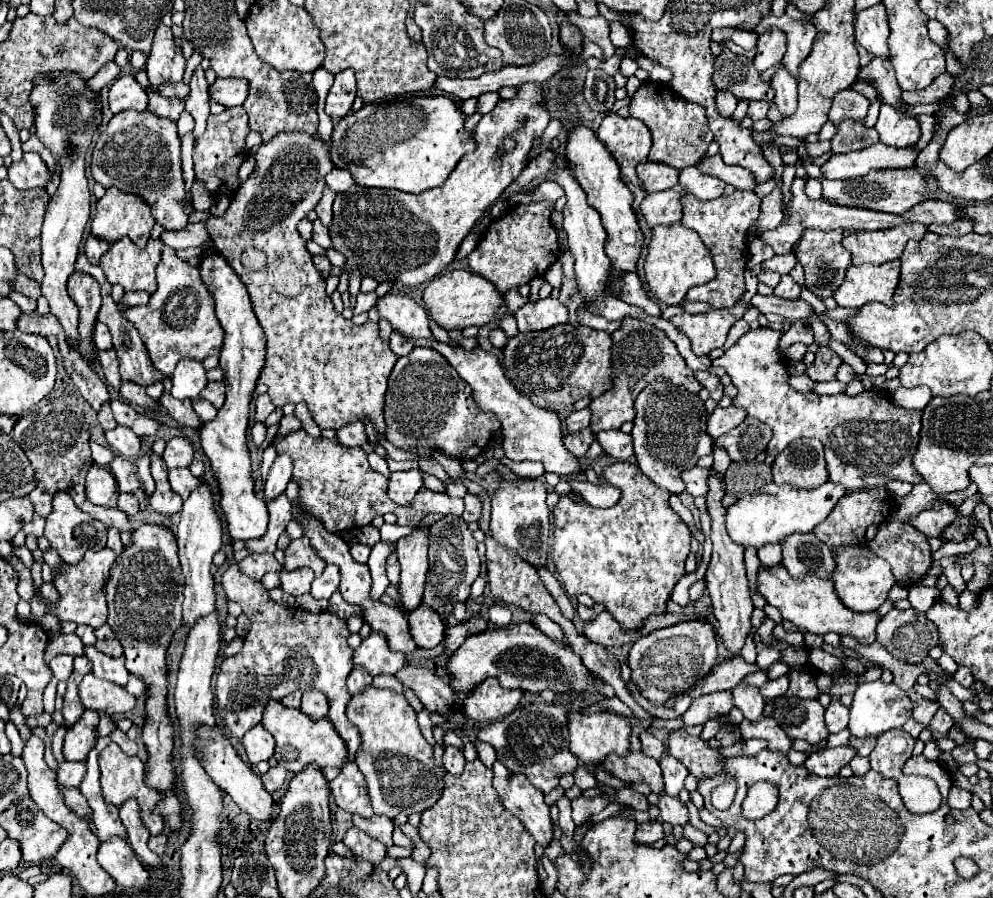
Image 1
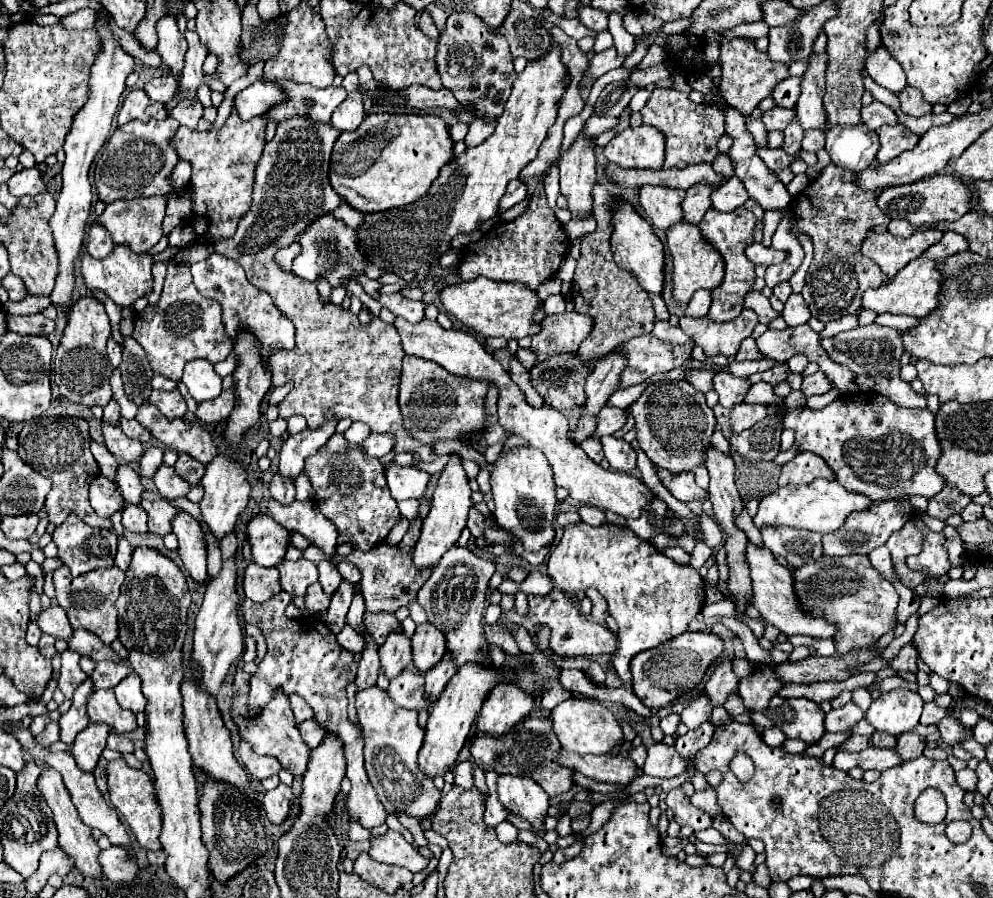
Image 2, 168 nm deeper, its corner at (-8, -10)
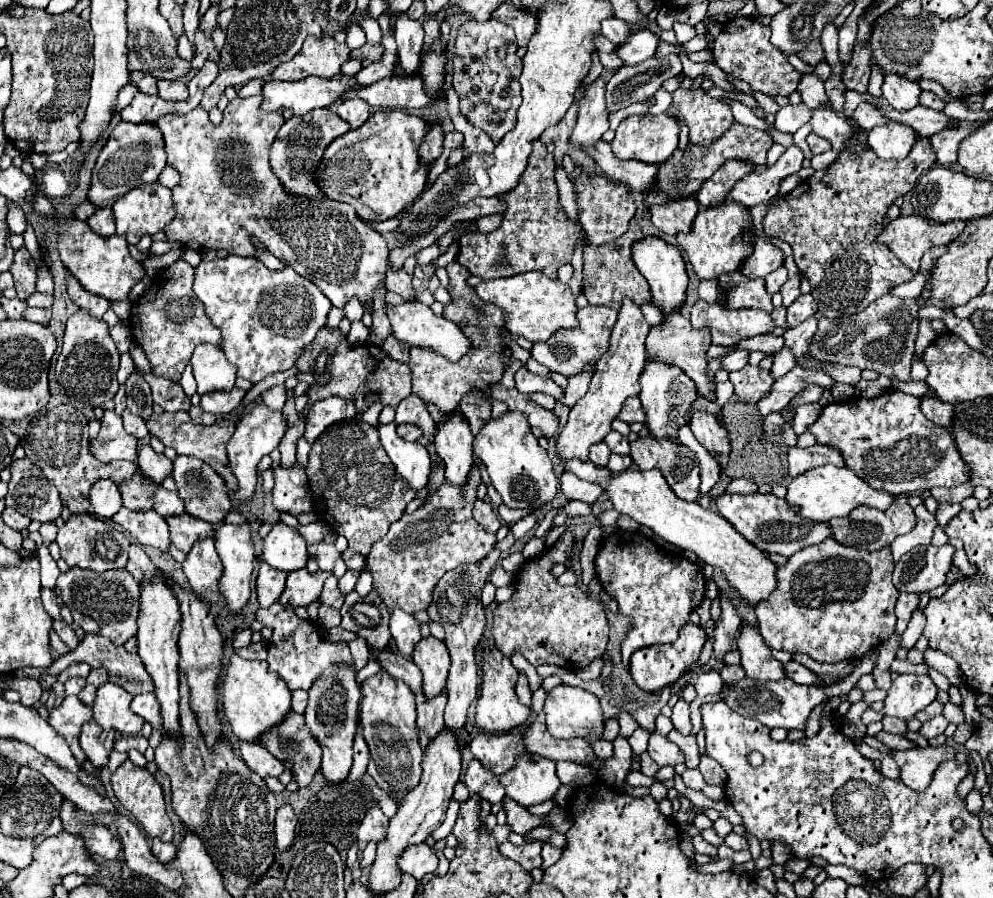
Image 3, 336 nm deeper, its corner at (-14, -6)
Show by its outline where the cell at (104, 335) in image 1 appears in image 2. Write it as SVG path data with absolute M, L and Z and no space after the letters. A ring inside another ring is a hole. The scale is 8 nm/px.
M112 338L108 340L108 358L110 358L110 362L112 362L114 368L118 368L120 362L122 362L122 348Z

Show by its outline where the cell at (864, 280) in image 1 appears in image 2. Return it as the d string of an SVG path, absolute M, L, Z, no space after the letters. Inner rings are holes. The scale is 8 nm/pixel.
M920 256L908 262L908 266L904 266L904 270L900 270L900 274L896 274L896 278L892 278L888 286L866 290L862 298L862 308L870 308L878 314L890 312L890 314L910 314L910 316L924 318L926 314L932 314L938 306L938 292L940 292L942 278L944 274L940 270L940 262Z

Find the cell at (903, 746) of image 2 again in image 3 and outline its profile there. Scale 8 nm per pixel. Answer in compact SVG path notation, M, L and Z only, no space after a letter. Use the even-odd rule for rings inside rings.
M936 716L936 718L932 718L932 720L928 720L928 722L924 722L922 724L922 728L918 730L924 738L936 738L936 736L940 736L946 727L948 726L948 720L944 718L944 716Z

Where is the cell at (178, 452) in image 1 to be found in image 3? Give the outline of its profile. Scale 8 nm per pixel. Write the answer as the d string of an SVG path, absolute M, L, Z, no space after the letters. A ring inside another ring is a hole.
M178 456L174 460L172 476L174 476L176 486L178 486L178 496L186 502L186 512L192 514L194 518L200 518L200 520L206 520L206 522L220 522L230 512L232 506L230 506L230 500L226 496L224 480L206 462L192 458L192 456Z

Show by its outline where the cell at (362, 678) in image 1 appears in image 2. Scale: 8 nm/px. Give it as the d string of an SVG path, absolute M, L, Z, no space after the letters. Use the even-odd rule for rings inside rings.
M362 626L360 636L364 638L364 650L362 650L362 658L358 662L356 686L358 686L358 690L364 690L364 688L376 684L376 678L380 672L380 660L378 660L378 644L372 640L366 626Z

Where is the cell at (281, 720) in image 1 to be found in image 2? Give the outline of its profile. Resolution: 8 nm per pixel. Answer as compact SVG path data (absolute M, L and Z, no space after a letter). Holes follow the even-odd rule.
M240 668L236 670L236 676L234 676L234 692L236 692L236 696L232 700L232 708L230 710L232 710L232 720L238 726L240 740L252 744L252 750L256 754L274 756L282 764L282 768L286 768L288 772L304 774L308 758L310 758L310 750L308 750L308 746L304 746L304 742L300 742L300 734L296 730L296 722L294 722L294 716L292 716L292 710L290 710L288 696L284 696L282 690L276 690L272 700L256 716L248 716L246 700L248 700L250 676L252 674L246 674Z

